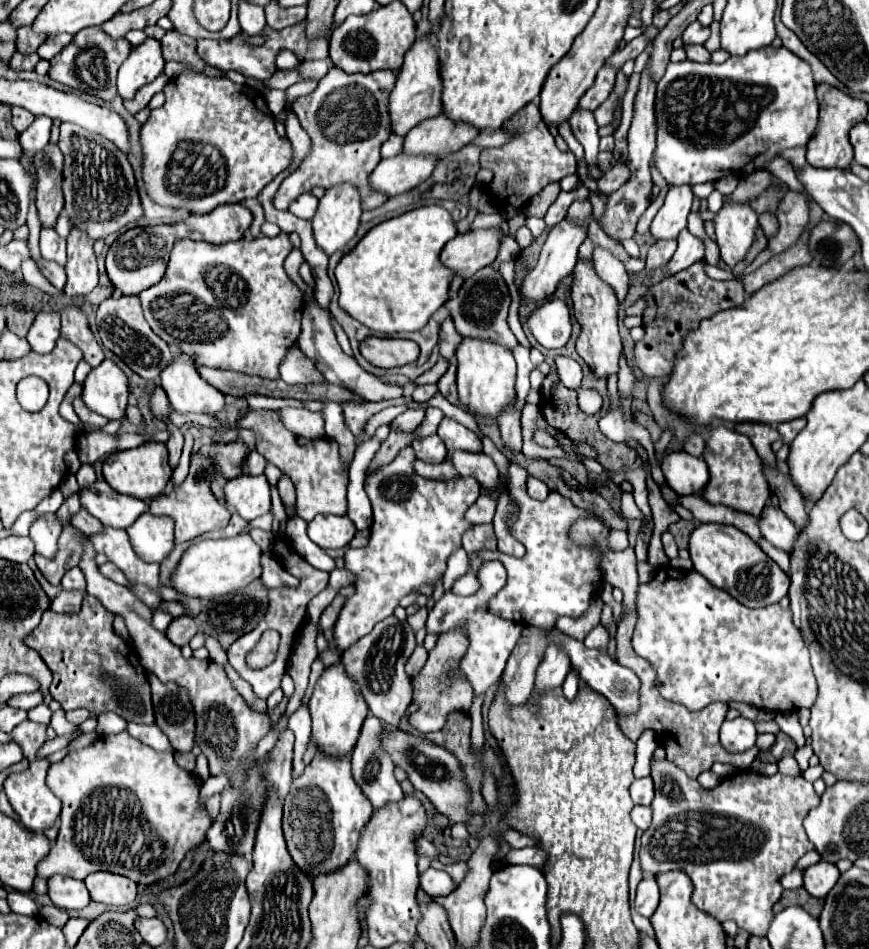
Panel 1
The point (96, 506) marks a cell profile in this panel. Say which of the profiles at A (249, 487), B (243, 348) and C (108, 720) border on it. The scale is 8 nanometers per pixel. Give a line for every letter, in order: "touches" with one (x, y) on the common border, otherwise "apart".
A: apart
B: apart
C: apart

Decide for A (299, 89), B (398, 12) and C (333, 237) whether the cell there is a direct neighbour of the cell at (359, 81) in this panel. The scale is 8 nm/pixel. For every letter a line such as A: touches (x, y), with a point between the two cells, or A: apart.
A: touches (305, 94)
B: touches (364, 72)
C: touches (355, 188)

